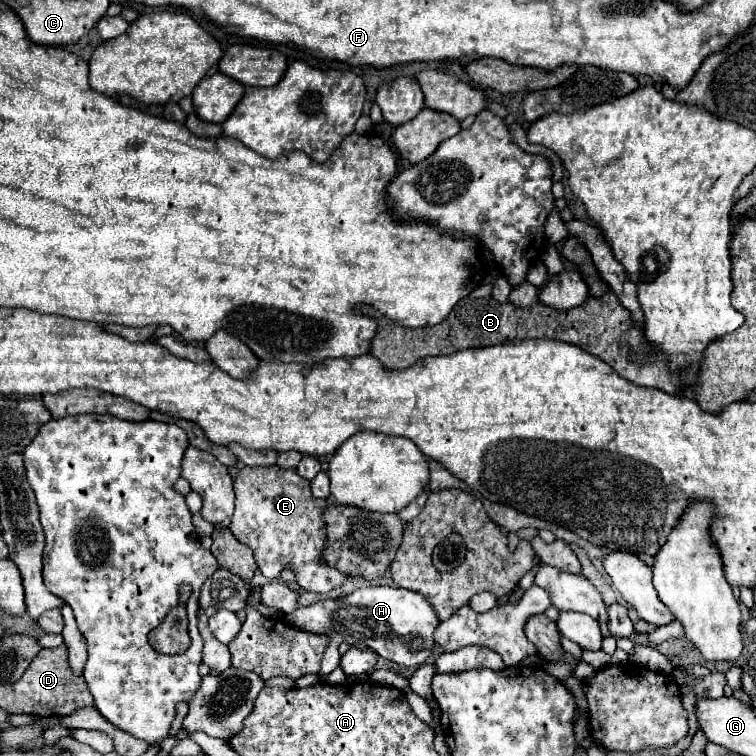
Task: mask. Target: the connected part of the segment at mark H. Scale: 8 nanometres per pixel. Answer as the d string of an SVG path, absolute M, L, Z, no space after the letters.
M368 586L354 590L344 598L322 598L314 604L298 608L292 614L286 614L284 618L298 630L328 638L328 648L322 656L318 678L326 678L330 672L336 670L340 658L338 646L342 642L348 646L368 642L368 646L374 644L376 652L390 656L390 662L406 668L422 666L434 648L432 632L438 626L438 618L424 596L390 586Z

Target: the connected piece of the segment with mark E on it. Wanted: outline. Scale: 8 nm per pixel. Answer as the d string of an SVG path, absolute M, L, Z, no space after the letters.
M242 468L240 474L234 478L234 492L236 492L236 510L232 514L230 532L246 546L254 550L256 564L268 580L278 580L284 568L290 568L296 576L296 584L314 594L328 594L330 590L342 586L350 580L348 574L340 572L338 568L326 564L322 560L324 548L328 546L326 524L322 520L324 510L332 504L332 500L320 500L310 494L310 482L298 476L296 470L282 470L282 468Z

